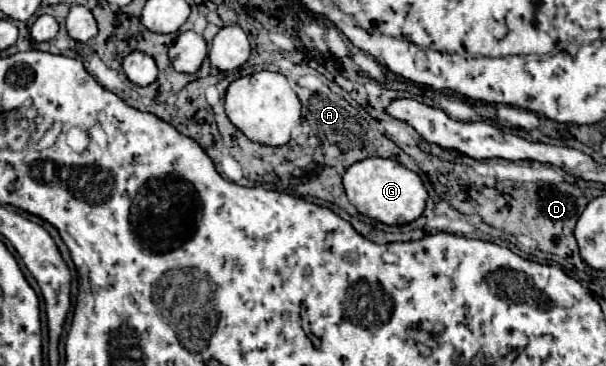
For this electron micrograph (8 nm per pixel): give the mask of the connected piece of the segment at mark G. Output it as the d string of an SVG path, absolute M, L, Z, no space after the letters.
M371 157L353 163L343 175L343 187L351 205L359 213L377 219L385 225L403 225L415 221L423 213L427 201L427 189L421 177L403 167L401 163L395 163L393 159Z

